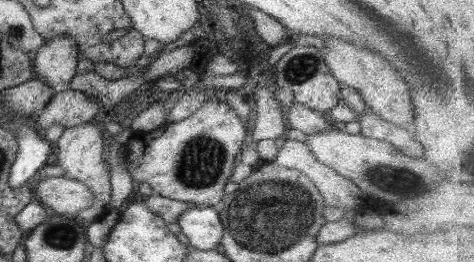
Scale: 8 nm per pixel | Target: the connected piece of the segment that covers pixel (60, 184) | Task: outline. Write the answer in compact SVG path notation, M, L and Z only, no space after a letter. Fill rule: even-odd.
M63 176L39 179L34 196L53 214L73 216L90 207L92 194L82 183Z

